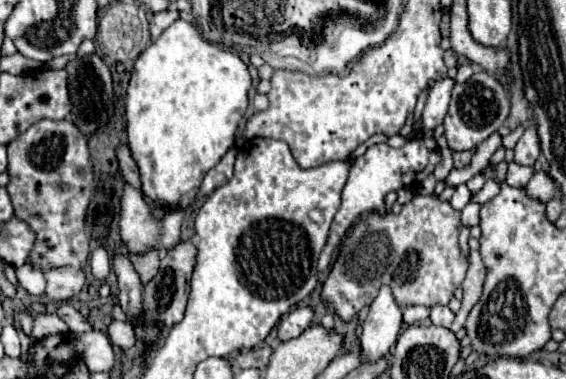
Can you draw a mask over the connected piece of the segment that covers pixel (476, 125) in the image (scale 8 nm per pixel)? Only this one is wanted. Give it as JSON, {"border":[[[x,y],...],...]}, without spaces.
{"border":[[[484,70],[476,72],[468,82],[456,84],[452,90],[450,110],[444,118],[444,136],[452,152],[474,150],[480,142],[484,142],[490,134],[494,134],[510,114],[510,96],[500,80]]]}

